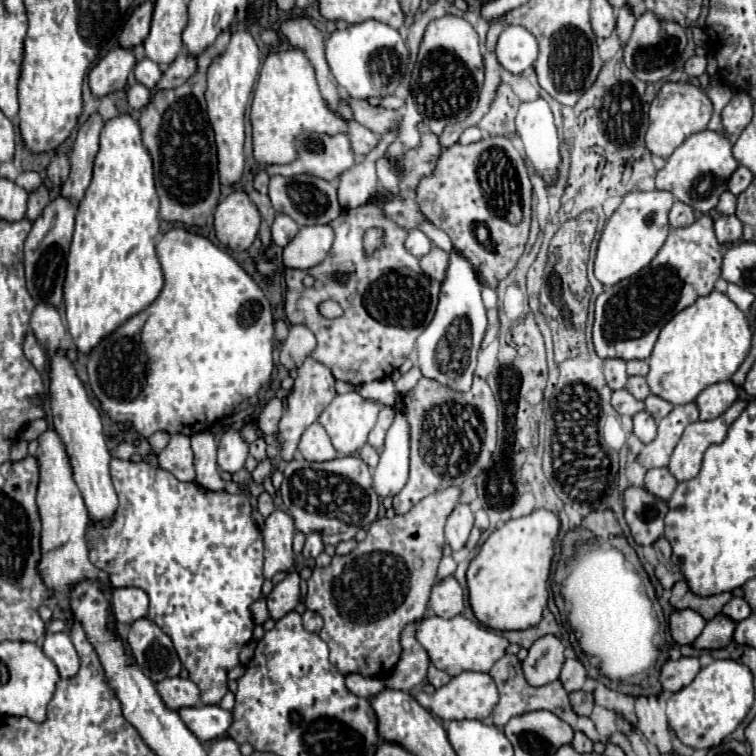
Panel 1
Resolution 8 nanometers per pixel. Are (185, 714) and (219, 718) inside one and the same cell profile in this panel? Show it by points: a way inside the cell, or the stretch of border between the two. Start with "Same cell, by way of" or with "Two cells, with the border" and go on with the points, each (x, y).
Same cell, by way of (211, 710)

